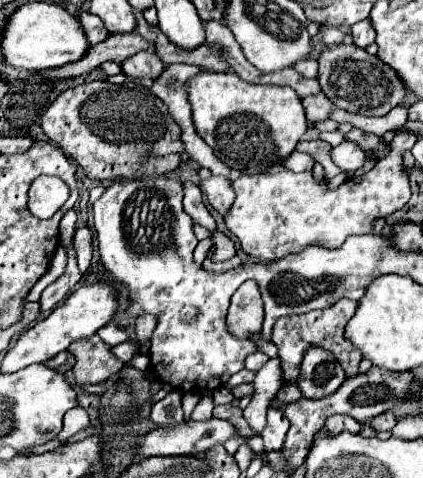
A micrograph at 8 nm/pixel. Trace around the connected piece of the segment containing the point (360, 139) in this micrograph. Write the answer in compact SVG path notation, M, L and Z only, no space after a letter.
M351 129L349 133L345 133L345 139L359 143L365 151L375 151L375 153L379 153L381 157L385 157L385 155L389 153L389 145L385 145L377 135L365 133L365 131L361 131L361 129Z

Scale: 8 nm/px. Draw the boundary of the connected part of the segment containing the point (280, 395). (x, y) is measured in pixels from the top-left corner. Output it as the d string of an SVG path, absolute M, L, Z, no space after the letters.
M284 384L277 393L277 399L283 403L292 403L303 397L296 384Z

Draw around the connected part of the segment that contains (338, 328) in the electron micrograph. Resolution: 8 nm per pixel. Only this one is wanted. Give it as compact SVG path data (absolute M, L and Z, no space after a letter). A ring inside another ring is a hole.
M339 299L333 307L329 309L321 309L321 311L309 311L305 315L289 315L289 317L281 317L273 331L271 331L271 337L273 337L273 343L277 345L279 349L279 359L281 359L281 371L283 371L283 383L295 383L297 381L297 375L299 375L299 369L301 369L301 361L303 361L303 355L309 347L321 347L321 349L327 349L331 351L339 363L343 365L347 377L355 377L359 371L359 361L363 359L361 351L357 351L353 347L353 343L349 343L349 339L345 339L345 325L347 321L351 319L351 315L355 315L359 307L359 301L351 301L351 299Z

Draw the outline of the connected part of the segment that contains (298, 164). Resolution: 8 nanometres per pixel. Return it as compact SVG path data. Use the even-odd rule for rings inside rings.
M297 150L283 161L283 165L295 173L312 170L314 164L315 161L310 155Z

